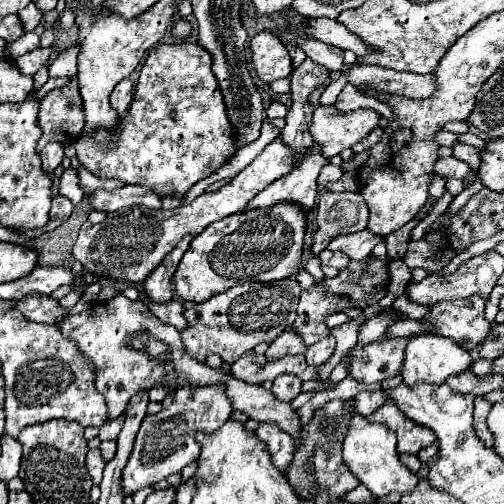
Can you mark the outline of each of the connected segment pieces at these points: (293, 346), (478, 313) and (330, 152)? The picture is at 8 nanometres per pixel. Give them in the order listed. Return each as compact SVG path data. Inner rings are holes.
M284 330L284 334L280 334L272 344L270 348L266 350L266 356L268 358L282 358L286 354L304 354L306 352L306 346L302 342L302 338L292 330Z
M480 296L456 302L440 302L432 306L432 312L424 318L424 322L436 326L434 334L446 336L466 350L474 350L490 332L490 324L484 318L484 308L486 300Z
M316 106L310 134L322 148L322 156L332 158L344 148L352 148L360 142L372 128L378 126L378 118L380 114L370 108L340 112L336 106Z

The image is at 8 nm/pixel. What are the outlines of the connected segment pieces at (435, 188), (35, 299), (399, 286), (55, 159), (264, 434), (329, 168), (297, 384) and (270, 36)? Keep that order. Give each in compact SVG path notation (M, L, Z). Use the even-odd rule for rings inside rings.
M436 174L436 178L432 178L432 184L430 184L430 198L432 198L432 202L430 202L428 212L432 210L432 206L436 204L436 200L438 200L444 192L446 192L446 178L442 178L442 176Z
M28 294L28 298L22 298L16 304L16 310L22 312L28 320L44 324L58 324L68 316L68 312L62 310L56 300L44 294Z
M393 260L389 263L391 278L388 284L388 293L384 299L376 303L372 308L364 310L364 316L376 316L380 308L390 308L394 300L405 293L406 287L411 280L411 270L402 260Z
M50 142L48 146L44 146L40 150L40 158L42 158L42 168L52 174L52 170L62 162L64 158L64 146L60 146L58 142Z
M264 422L260 424L260 428L256 430L256 436L264 442L274 466L278 466L278 470L282 470L286 474L292 458L294 458L294 444L292 438L282 432L278 426Z
M326 164L326 166L320 170L320 174L318 174L318 186L324 188L328 182L336 182L340 176L342 176L342 170L340 170L338 166Z
M280 374L280 376L276 376L276 380L274 380L272 394L274 394L280 402L290 402L290 400L294 400L294 398L300 394L300 388L302 388L300 378L296 378L296 376L292 376L292 374Z
M260 32L250 40L252 64L258 78L266 84L274 80L288 78L292 72L292 60L288 56L288 48L280 42L274 32Z

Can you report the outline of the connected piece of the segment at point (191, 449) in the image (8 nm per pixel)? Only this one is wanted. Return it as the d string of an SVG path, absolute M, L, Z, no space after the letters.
M224 384L178 388L174 392L172 404L166 410L160 410L158 414L144 418L134 440L134 450L122 470L122 480L120 480L122 494L132 496L140 488L156 484L164 480L168 474L180 472L184 466L192 464L200 454L200 446L194 440L194 434L198 430L208 434L218 430L224 422L230 420L232 412L234 406L226 396Z

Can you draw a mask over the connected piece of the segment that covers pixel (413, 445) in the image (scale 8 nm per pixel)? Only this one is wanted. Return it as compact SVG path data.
M388 400L382 408L378 408L374 414L368 416L370 422L380 422L388 426L398 436L396 450L400 454L418 454L422 448L428 448L436 442L436 436L430 428L420 426L412 422L408 416L404 416L392 400Z

